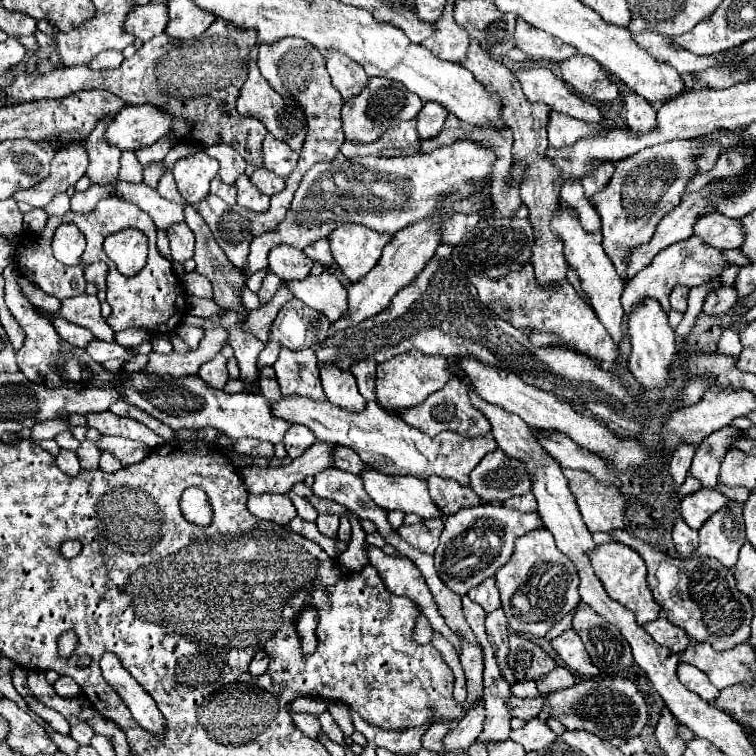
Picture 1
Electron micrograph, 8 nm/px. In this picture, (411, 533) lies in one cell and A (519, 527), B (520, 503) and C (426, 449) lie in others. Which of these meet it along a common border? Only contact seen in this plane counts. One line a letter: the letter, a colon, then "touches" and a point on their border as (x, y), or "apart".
A: touches (439, 536)
B: apart
C: apart

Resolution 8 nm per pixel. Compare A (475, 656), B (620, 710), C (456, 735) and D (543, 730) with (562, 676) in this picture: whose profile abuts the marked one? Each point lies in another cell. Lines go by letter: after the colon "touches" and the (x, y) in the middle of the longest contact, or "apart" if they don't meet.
A: apart
B: touches (562, 688)
C: apart
D: apart

